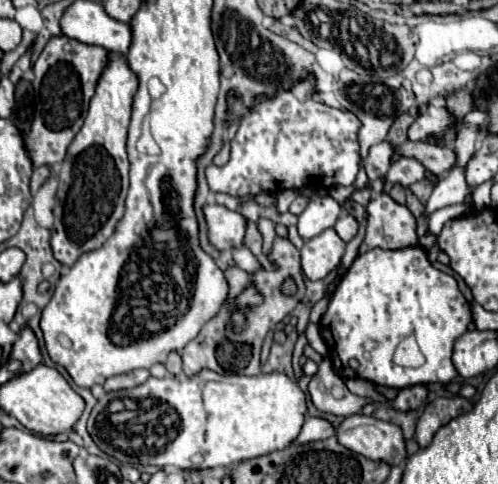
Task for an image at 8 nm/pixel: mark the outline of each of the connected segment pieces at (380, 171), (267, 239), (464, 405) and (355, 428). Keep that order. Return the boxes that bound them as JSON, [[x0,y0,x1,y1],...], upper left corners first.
[[365,141,393,181],[256,218,276,255],[415,395,473,447],[337,413,405,465]]

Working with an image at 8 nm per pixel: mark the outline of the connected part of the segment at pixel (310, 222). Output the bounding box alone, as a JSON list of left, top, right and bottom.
[299,197,341,239]

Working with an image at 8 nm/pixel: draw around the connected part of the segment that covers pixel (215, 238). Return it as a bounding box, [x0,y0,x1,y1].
[203,205,245,251]

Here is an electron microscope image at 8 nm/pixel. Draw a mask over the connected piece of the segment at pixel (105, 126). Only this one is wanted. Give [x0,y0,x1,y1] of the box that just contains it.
[51,51,139,267]

